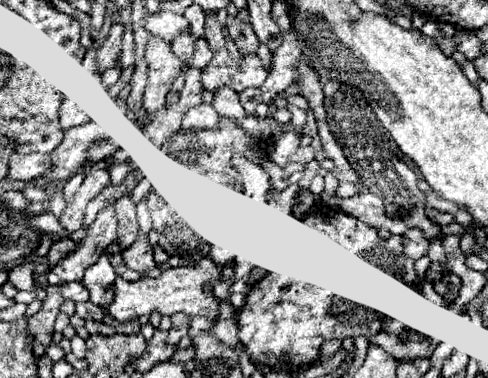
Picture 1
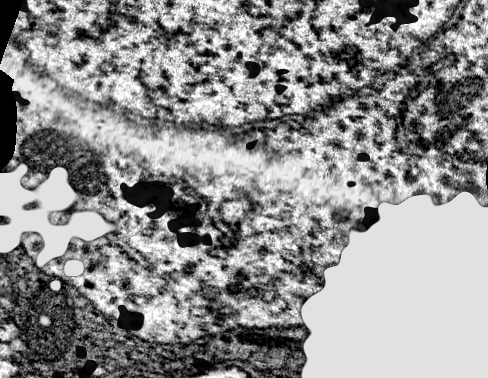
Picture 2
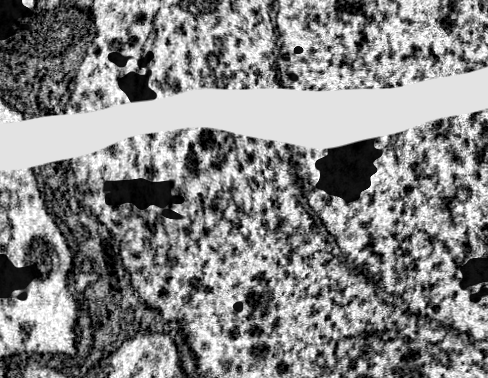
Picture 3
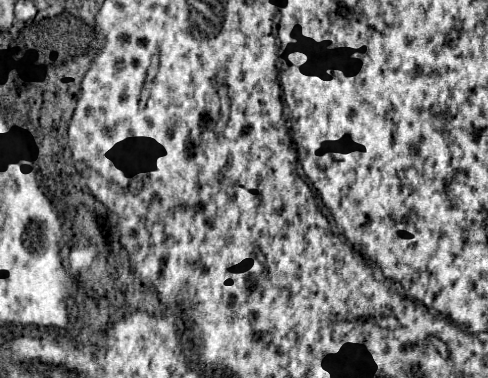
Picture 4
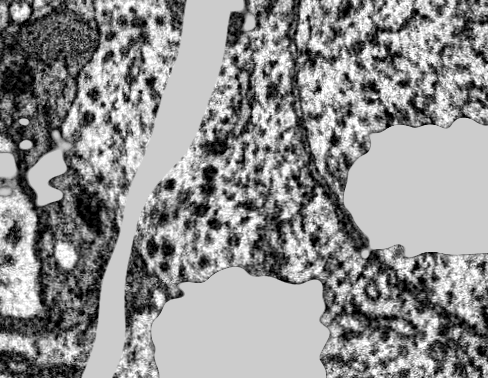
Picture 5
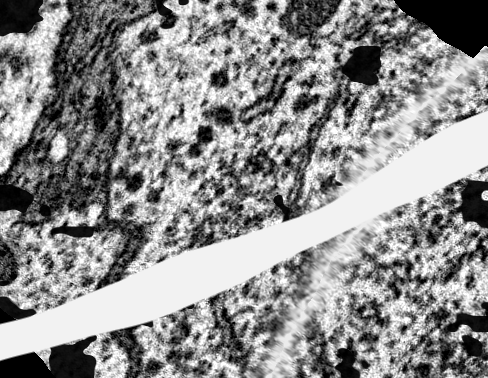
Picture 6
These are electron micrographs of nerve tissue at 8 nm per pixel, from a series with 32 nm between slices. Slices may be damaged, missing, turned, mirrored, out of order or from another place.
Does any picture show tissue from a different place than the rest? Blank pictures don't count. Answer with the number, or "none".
1

